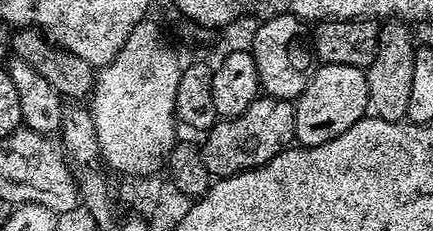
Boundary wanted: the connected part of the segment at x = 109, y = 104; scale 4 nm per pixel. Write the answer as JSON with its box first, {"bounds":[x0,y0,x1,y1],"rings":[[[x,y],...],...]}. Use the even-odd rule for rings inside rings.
{"bounds":[87,19,183,179],"rings":[[[153,19],[139,22],[123,47],[107,64],[96,70],[93,91],[87,101],[87,110],[94,120],[95,135],[98,136],[98,147],[104,164],[110,165],[117,173],[126,173],[129,177],[144,179],[156,174],[168,158],[170,149],[178,140],[179,122],[175,111],[175,90],[179,88],[179,75],[183,68],[177,62],[177,53],[169,46],[165,33]]]}

